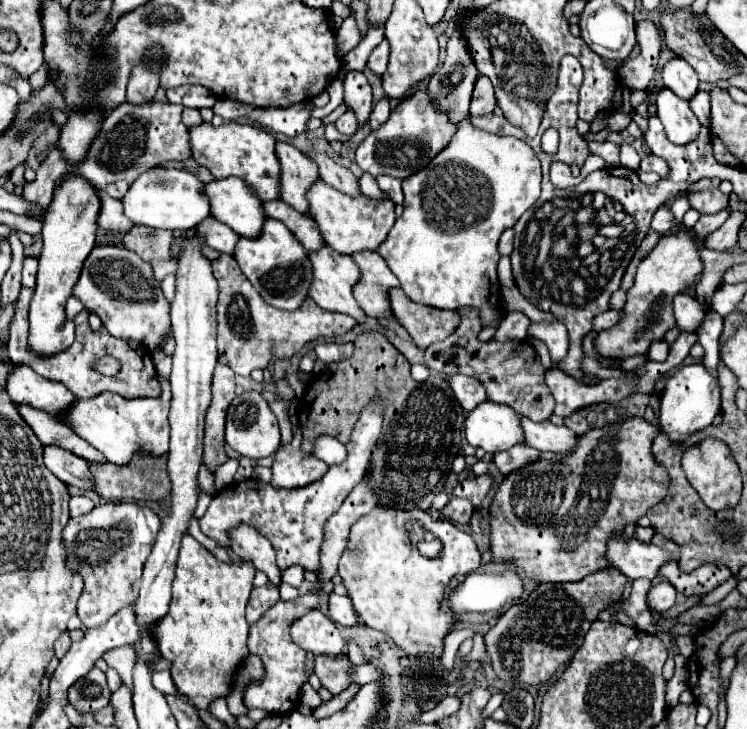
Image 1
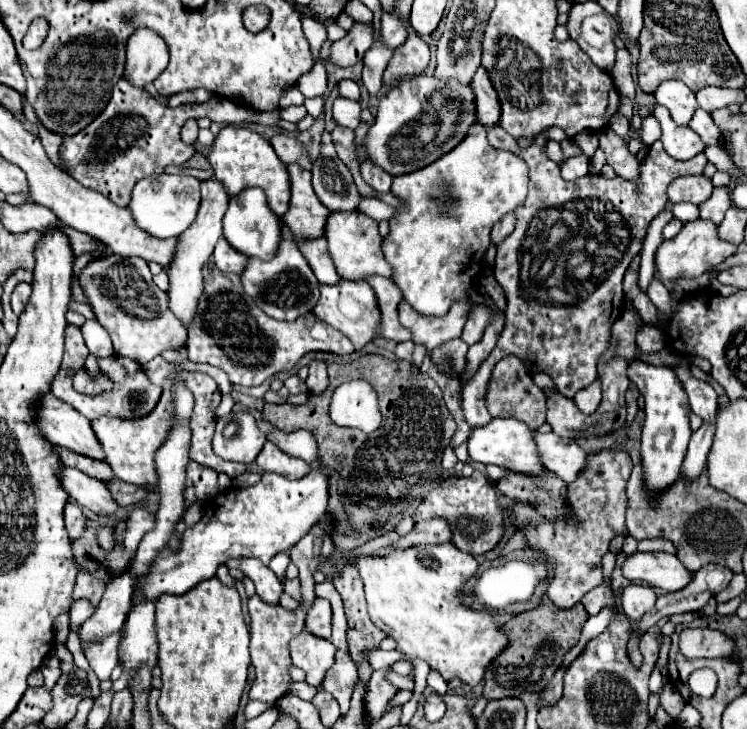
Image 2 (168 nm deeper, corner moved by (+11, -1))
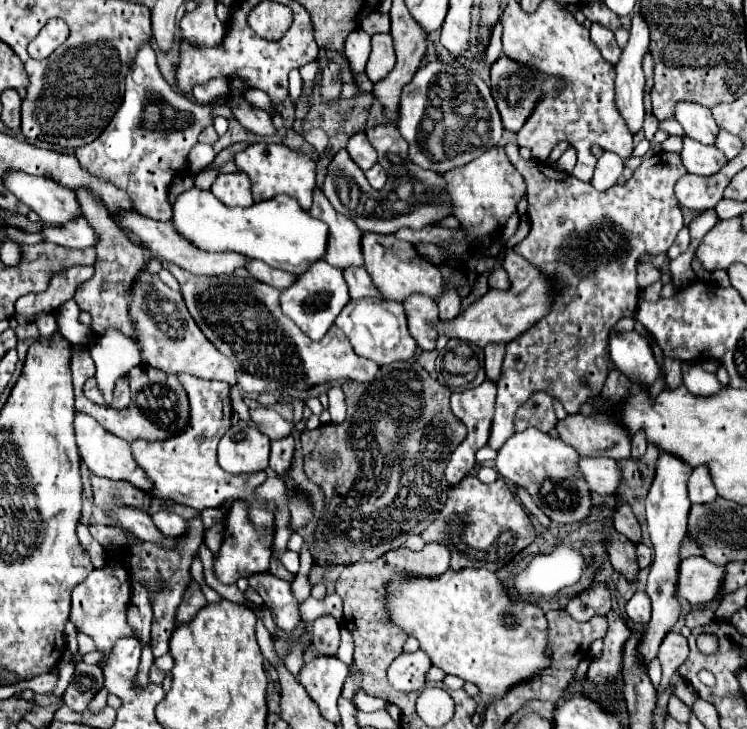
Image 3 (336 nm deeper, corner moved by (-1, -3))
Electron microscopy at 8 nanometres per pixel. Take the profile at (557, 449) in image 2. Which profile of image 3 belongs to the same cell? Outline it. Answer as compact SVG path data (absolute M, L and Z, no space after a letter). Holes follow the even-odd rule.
M580 457L578 469L596 495L614 495L620 483L620 469L610 457Z

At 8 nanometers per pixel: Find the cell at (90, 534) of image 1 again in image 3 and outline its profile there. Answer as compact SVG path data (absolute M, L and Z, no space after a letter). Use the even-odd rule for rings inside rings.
M158 511L158 513L154 513L152 521L168 537L180 537L180 533L184 533L184 529L188 527L186 519L182 519L176 513L170 513L170 511Z

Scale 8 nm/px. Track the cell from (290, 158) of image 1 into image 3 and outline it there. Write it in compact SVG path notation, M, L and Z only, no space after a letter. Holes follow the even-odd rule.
M320 187L314 189L314 203L308 213L312 213L312 217L328 225L328 245L324 261L328 261L332 267L338 269L344 269L348 265L362 265L362 251L360 251L362 231L358 229L356 223L352 223L352 219L332 209L330 201L324 197Z

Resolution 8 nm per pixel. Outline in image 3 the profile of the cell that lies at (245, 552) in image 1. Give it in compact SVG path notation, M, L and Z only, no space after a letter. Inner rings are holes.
M254 573L248 577L248 583L262 595L264 605L268 607L274 623L280 629L288 631L296 627L296 623L300 621L298 601L292 595L288 581L278 579L272 573Z

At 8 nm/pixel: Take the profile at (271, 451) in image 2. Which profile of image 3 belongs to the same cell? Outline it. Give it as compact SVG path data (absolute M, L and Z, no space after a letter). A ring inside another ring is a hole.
M286 437L280 441L272 441L272 451L270 451L270 467L278 473L284 475L290 471L294 459L294 439Z

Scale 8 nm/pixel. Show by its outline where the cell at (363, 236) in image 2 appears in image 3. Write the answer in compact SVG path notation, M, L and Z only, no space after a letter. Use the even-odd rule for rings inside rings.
M362 233L362 257L364 257L364 267L368 275L372 277L374 287L382 293L384 299L390 301L404 301L410 293L422 293L430 295L436 299L442 289L442 275L436 265L426 261L424 257L418 255L418 251L406 243L396 239L394 235L378 235L378 233Z

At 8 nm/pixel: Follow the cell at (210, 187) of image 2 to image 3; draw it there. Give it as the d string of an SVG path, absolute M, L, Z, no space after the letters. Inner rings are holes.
M220 173L212 185L212 193L216 199L220 199L224 205L230 207L250 207L254 203L250 193L250 181L244 173Z

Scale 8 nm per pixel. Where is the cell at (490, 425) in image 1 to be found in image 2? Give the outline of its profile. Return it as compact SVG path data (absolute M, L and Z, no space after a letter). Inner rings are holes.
M492 419L486 427L472 429L468 437L468 451L472 461L478 461L482 465L498 465L502 469L522 475L540 477L544 475L546 469L544 463L540 461L532 429L526 423L520 423L518 419Z

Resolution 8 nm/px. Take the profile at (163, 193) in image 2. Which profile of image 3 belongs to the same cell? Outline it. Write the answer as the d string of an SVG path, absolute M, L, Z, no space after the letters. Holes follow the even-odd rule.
M192 187L176 197L172 205L172 225L192 245L212 251L236 251L250 259L260 259L288 273L302 273L312 261L324 257L328 225L310 217L292 197L276 195L252 207L226 207L212 191Z

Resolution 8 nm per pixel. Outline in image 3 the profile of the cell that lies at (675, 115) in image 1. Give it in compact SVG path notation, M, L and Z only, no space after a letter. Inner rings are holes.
M682 137L682 163L688 169L688 173L694 175L712 175L722 169L722 165L728 163L724 153L716 145L702 145L690 137Z

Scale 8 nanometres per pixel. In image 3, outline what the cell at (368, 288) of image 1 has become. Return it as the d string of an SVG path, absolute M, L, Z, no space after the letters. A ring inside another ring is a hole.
M412 293L410 297L404 299L402 305L406 309L410 335L416 339L420 349L432 351L436 347L436 337L438 337L438 333L430 327L432 321L438 321L436 303L426 295Z

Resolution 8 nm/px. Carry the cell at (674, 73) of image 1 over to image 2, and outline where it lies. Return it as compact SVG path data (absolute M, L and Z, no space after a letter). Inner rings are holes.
M664 81L664 83L660 83L654 97L656 97L658 105L664 105L670 111L672 119L680 127L688 127L694 111L698 109L694 93L680 81Z

